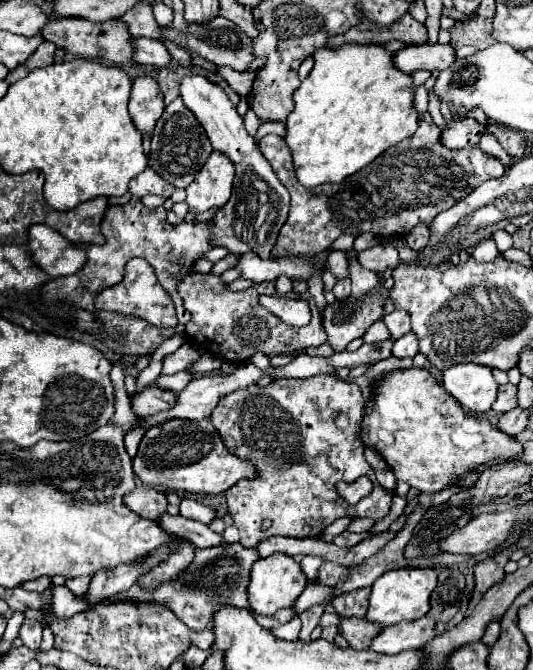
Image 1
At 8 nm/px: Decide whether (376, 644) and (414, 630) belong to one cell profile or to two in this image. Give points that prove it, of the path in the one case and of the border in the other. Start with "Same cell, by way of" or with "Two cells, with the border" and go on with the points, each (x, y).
Same cell, by way of (399, 639)

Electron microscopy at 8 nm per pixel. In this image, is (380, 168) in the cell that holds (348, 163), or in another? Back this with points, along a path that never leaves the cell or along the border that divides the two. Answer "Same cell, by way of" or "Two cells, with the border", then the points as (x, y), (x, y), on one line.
Two cells, with the border (317, 187), (325, 183), (335, 184), (344, 181), (347, 177), (364, 169), (387, 149), (407, 139)

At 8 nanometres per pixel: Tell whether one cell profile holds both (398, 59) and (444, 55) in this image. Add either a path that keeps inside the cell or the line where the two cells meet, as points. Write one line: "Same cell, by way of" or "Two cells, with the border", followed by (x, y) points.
Same cell, by way of (433, 56)

